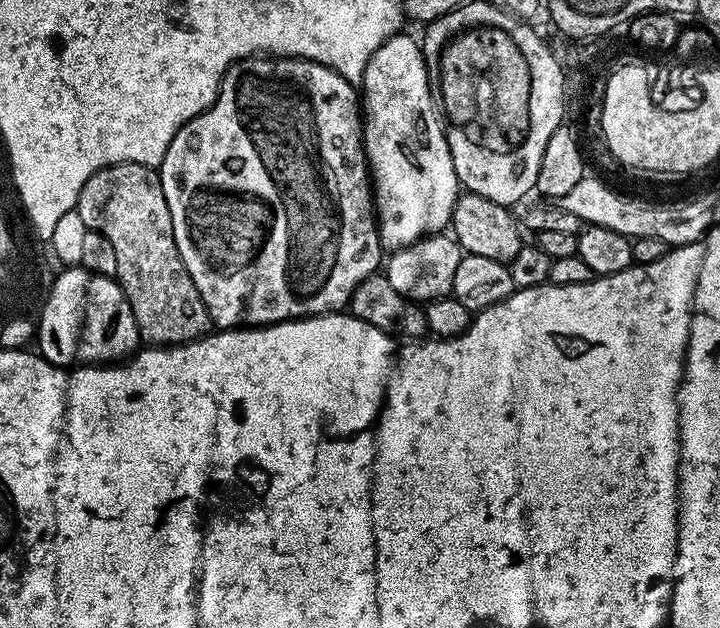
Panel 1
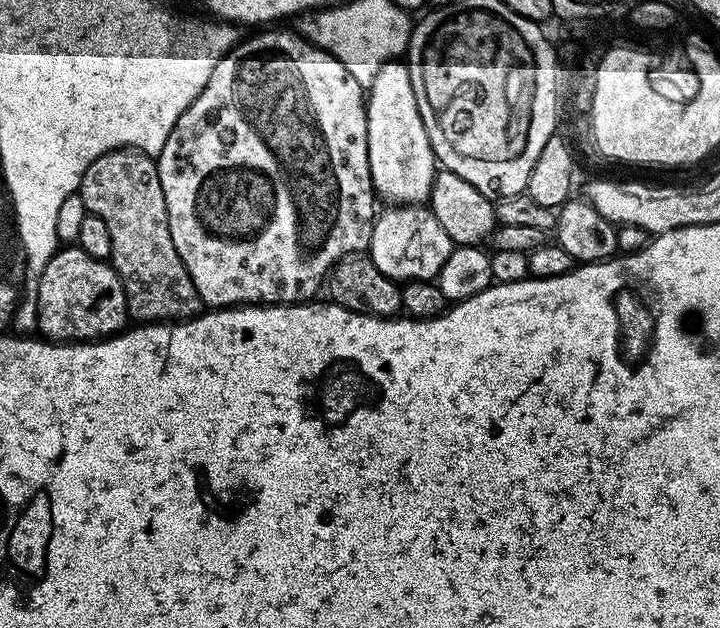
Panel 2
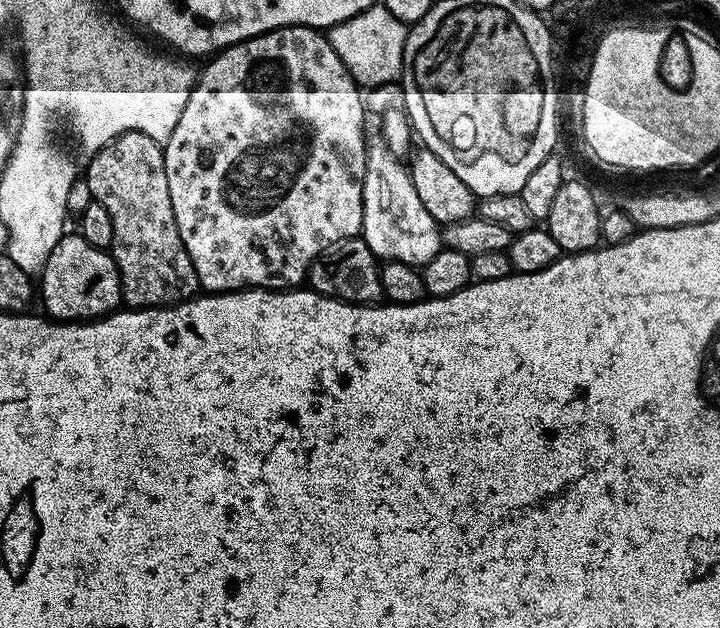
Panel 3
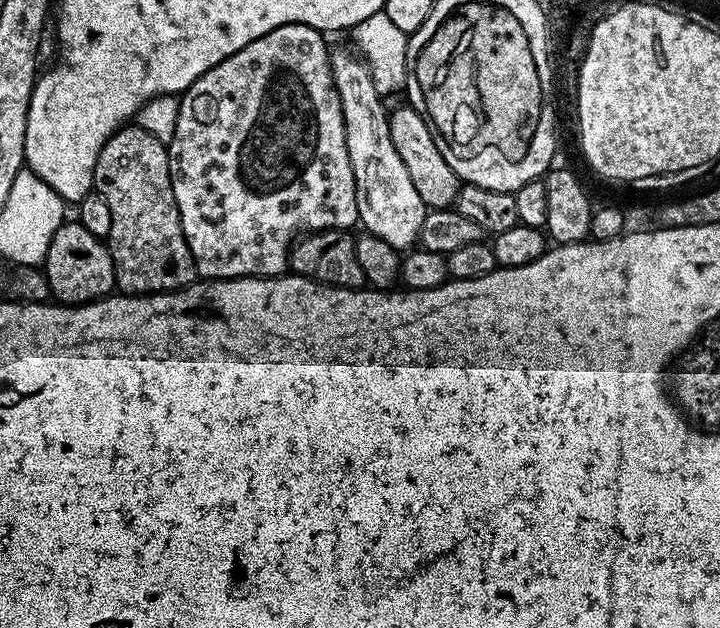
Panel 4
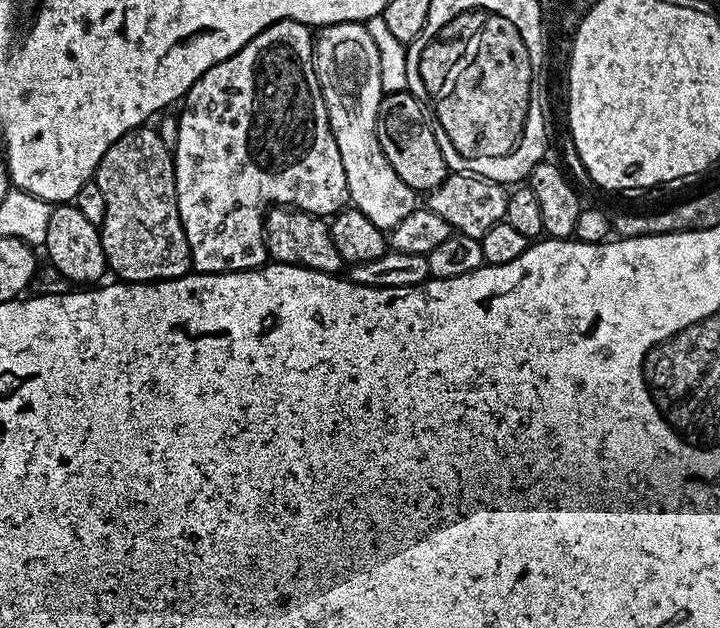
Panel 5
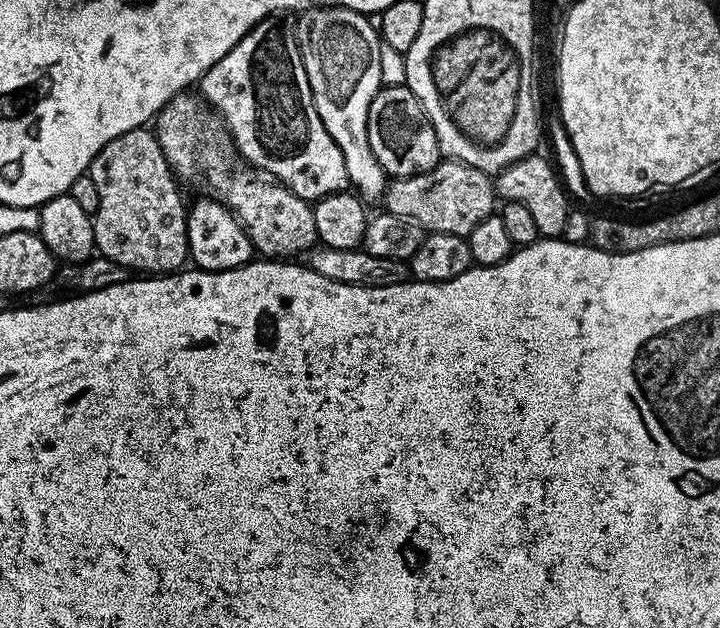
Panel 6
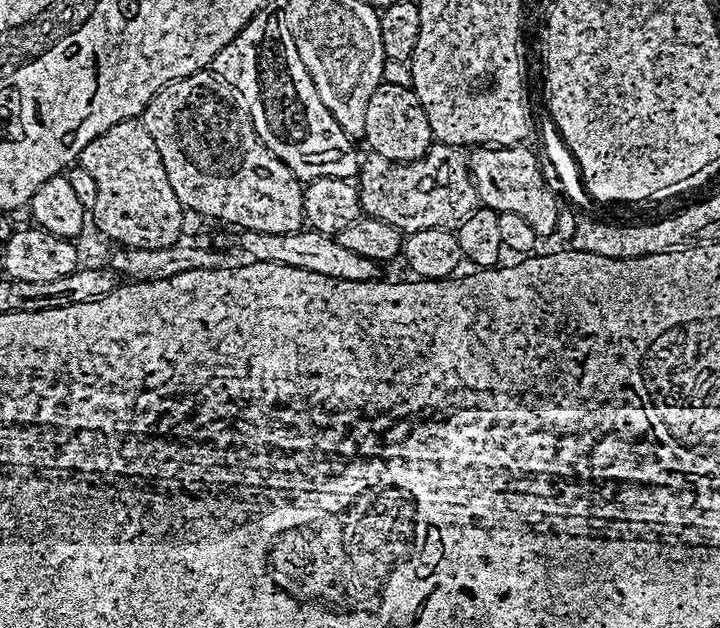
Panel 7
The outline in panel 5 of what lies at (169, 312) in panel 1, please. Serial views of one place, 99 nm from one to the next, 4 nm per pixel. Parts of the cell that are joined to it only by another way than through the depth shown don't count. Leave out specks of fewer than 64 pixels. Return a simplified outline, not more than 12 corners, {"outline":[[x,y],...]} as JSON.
{"outline":[[152,126],[100,157],[113,277],[189,275],[174,152]]}

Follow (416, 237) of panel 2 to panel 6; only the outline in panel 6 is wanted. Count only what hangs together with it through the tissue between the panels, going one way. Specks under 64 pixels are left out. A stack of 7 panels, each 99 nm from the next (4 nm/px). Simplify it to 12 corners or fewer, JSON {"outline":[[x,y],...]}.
{"outline":[[321,8],[302,51],[348,183],[383,201],[368,137],[382,39],[365,13]]}

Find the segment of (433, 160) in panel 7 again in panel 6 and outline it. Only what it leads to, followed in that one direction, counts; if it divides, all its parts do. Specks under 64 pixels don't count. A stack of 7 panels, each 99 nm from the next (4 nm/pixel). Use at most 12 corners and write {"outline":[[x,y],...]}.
{"outline":[[445,159],[386,208],[467,238],[498,208],[489,173]]}

